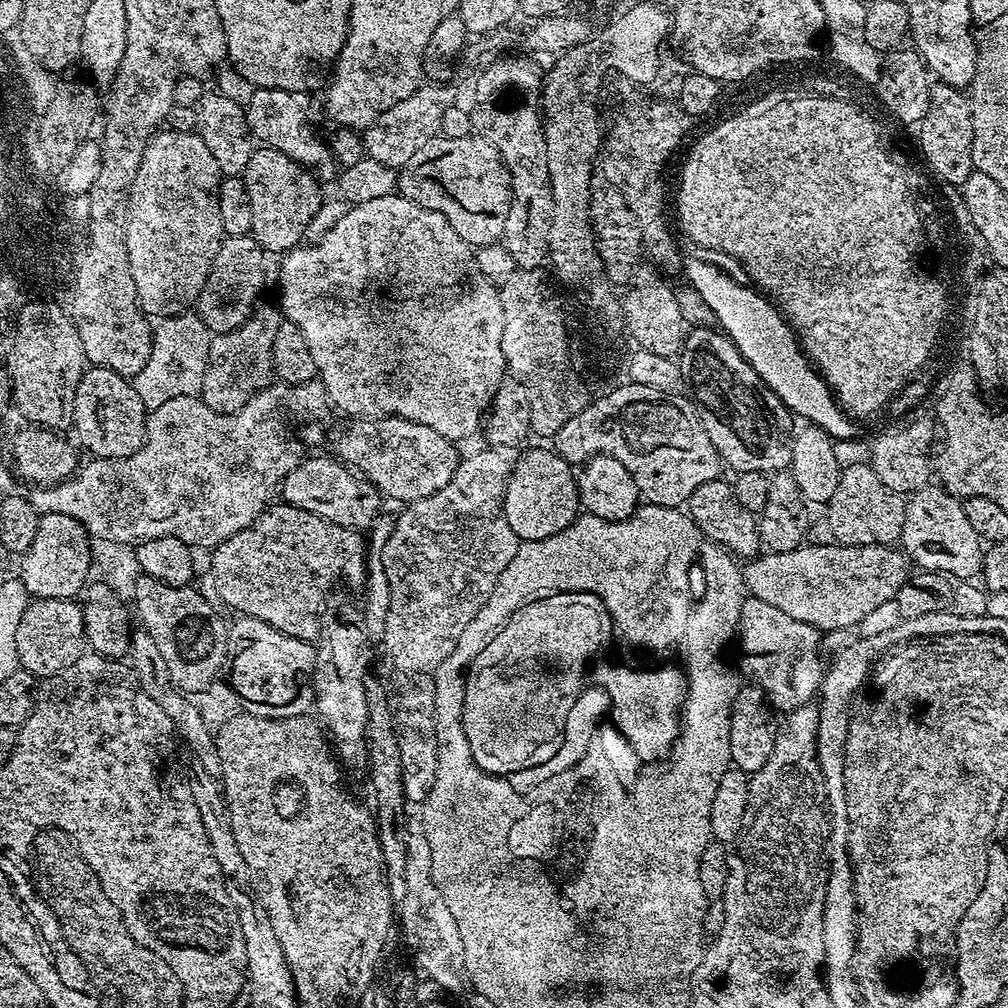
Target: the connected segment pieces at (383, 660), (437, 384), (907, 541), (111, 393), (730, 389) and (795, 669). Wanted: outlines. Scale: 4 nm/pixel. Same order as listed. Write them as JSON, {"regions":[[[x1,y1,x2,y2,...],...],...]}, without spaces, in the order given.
{"regions":[[[488,446,485,449,485,452,472,452,469,456,465,455,461,459,460,465,454,470,454,478,450,478,450,482,446,482,446,486,442,486,442,490,438,490,421,500,411,501,405,507,408,509,397,518,396,525,393,526,392,533,388,536,388,541,383,541,382,544,387,581,390,582,390,610,389,614,386,615,385,634,382,637,384,649,380,652,378,675,384,681,389,702,392,705,394,730,397,732,399,753,401,753,402,759,404,794,407,803,412,806,424,804,426,798,429,797,430,790,434,788,434,779,438,778,438,730,434,714,434,690,436,689,438,666,442,666,442,662,446,662,446,658,450,658,450,654,456,649,458,638,462,638,462,630,466,630,466,625,470,623,470,618,474,618,478,614,478,610,482,610,482,606,486,606,490,594,494,594,494,586,498,586,498,578,502,574,502,570,506,570,506,566,510,566,514,554,522,543,514,534,514,530,510,530,510,522,506,522,506,510,504,509,504,495,508,479,512,473,513,461,507,460,504,457,507,455,495,447]],[[393,194,386,197,373,198,361,204,353,203,348,214,338,220,333,229,326,230,320,241,301,243,283,253,280,264,280,300,278,307,283,319,294,322,298,330,302,330,306,338,306,346,310,346,310,354,314,358,316,375,321,386,326,390,331,407,341,408,348,418,379,418,382,416,401,416,403,420,418,422,422,426,430,426,430,430,438,430,438,434,447,440,461,442,467,436,477,435,486,413,491,409,496,391,504,381,506,369,502,354,502,330,504,315,502,314,502,298,499,287,478,270,478,262,473,245,458,238,454,226,442,218,442,214,420,208,406,197]],[[929,483,907,497,899,543,904,556,913,565,916,563,917,569,938,572,956,582,971,581,981,575,985,549,980,536,974,534,966,519,961,497,951,496,939,483]],[[89,367,78,382,76,409,72,411,74,433,93,457,102,460,121,460,134,454,144,445,146,416,133,381,126,376,112,380,114,370]],[[693,327,684,337,684,347,680,350,678,363,690,399,696,405,698,418,706,434,710,434,710,442,714,442,721,461,727,467,729,464,733,473,758,470,775,474,785,471,791,465,794,416,771,386,752,368,727,334,715,327]],[[749,595,742,606,738,629,739,671,745,681,757,684,777,713,793,712,817,695,824,678,826,664,820,661,820,637,815,626,796,621,778,607]]]}

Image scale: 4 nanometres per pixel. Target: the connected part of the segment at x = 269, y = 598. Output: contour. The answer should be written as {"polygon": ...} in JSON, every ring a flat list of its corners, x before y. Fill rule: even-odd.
{"polygon":[[283,502,273,503,253,524,246,526,246,530,238,530,238,534,226,538,226,542,211,549,210,572,217,582,220,604,229,604,240,616,258,618,274,626,274,630,282,630,282,634,290,634,299,640,315,641,321,629,316,608,316,580,332,584,341,576,348,584,363,585,368,575,368,565,366,543,360,536,363,535,355,528,331,524,306,510]]}

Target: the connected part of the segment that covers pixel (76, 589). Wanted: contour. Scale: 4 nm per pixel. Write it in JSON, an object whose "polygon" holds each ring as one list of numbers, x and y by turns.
{"polygon":[[70,514,41,515,38,534,34,534,30,550,26,550,19,557,18,577,25,584,30,596,38,600,46,598,71,600,79,597,79,592,82,590,84,592,89,583,92,543,88,531,82,526,82,522,78,522,78,518,70,518]]}

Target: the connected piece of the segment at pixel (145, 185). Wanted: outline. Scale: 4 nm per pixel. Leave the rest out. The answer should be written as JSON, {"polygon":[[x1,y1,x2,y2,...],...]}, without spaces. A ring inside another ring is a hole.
{"polygon":[[161,130,150,138,138,165,138,178,134,178,132,197,128,199,128,229,126,246,130,254,130,274,134,274,134,290,138,290,138,303,152,318,177,316,189,311,206,286,214,254,218,254,225,238,222,214,218,214,218,190,221,182,218,162,210,155,206,142,195,132,169,132]]}

